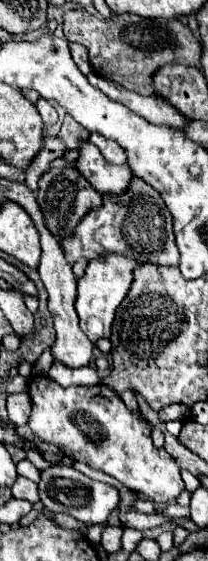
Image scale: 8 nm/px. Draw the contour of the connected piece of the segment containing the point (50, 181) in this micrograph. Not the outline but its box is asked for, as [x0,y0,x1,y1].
[38,167,102,241]

